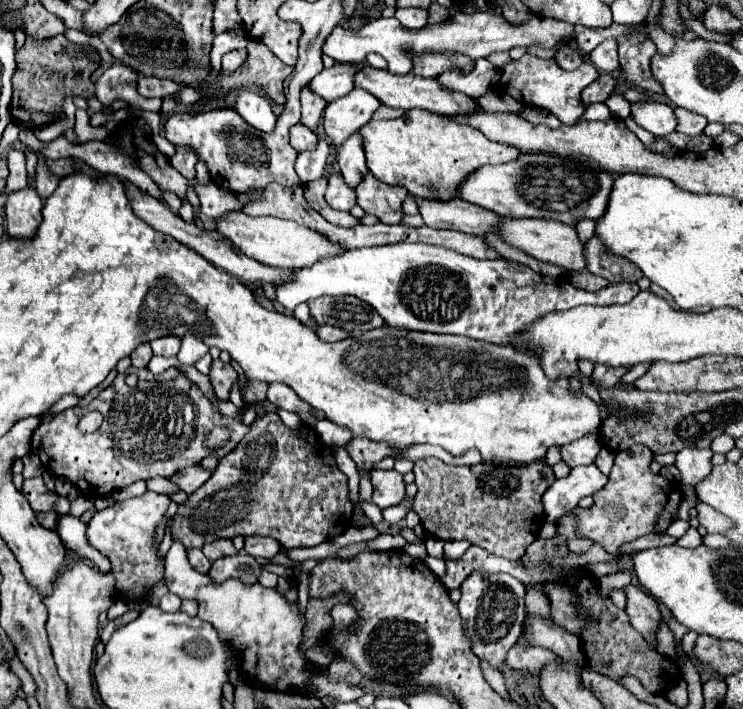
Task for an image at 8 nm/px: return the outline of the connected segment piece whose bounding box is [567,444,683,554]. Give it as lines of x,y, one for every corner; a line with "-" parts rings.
633,444
631,448
617,452
609,482
605,488
593,494
591,508
573,508
567,514
579,516
579,538
589,538
593,542
603,544
609,554
619,554
621,546
633,542
649,532
665,532
667,526
677,520
678,509
683,495
679,490
673,490
673,484
649,470
653,454
647,446

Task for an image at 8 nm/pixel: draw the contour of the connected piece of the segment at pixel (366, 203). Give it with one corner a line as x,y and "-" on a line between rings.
367,172
367,178
355,190
357,204
365,210
365,214
373,214
379,222
387,224
401,222
401,204
407,198
405,188
383,184
371,172

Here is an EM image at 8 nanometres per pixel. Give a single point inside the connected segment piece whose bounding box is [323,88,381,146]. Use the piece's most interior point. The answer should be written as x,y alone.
346,115

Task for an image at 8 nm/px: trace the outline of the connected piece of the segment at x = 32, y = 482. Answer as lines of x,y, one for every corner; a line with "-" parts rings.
41,476
25,480
21,490
23,490
23,496
27,498
29,506
31,506
35,512
49,512
49,510
53,508
53,502
57,500
57,494
51,494
51,492
45,488

